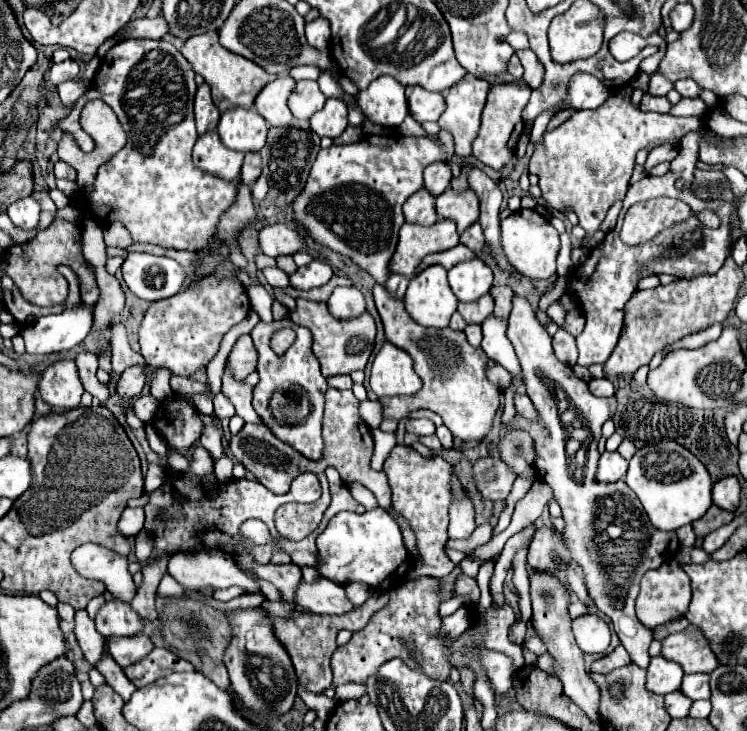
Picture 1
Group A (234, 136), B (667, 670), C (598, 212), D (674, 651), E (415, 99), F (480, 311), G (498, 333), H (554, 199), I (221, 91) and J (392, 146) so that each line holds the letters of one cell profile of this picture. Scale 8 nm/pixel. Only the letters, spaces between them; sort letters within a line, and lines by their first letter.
A
B
C H
D
E
F
G
I
J

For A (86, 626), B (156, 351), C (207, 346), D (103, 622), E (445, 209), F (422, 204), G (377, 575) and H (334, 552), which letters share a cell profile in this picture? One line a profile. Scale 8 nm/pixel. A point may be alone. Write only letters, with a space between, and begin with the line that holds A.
A
B C
D
E
F
G H

